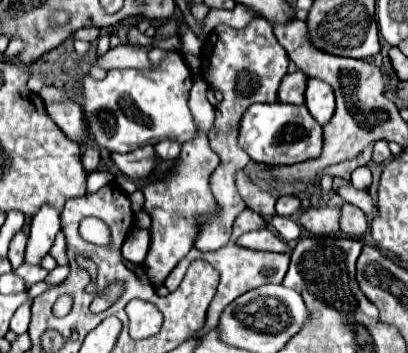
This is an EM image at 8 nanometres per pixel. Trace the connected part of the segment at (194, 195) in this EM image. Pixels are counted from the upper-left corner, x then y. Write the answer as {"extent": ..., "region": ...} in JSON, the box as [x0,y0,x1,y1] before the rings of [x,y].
{"extent":[142,76,220,286],"region":[[[196,76],[188,106],[190,106],[190,112],[192,112],[200,132],[190,140],[190,144],[182,146],[182,154],[178,156],[178,164],[170,172],[168,178],[164,178],[160,182],[150,182],[148,186],[142,188],[144,198],[146,198],[144,210],[152,216],[152,228],[150,228],[152,244],[150,244],[148,256],[144,260],[144,268],[146,268],[154,286],[162,286],[168,272],[172,272],[172,268],[194,246],[200,216],[216,212],[216,200],[210,192],[210,176],[216,170],[220,160],[208,144],[208,130],[214,124],[214,106],[206,100],[206,92],[208,92],[208,84],[204,82],[202,76]]]}

